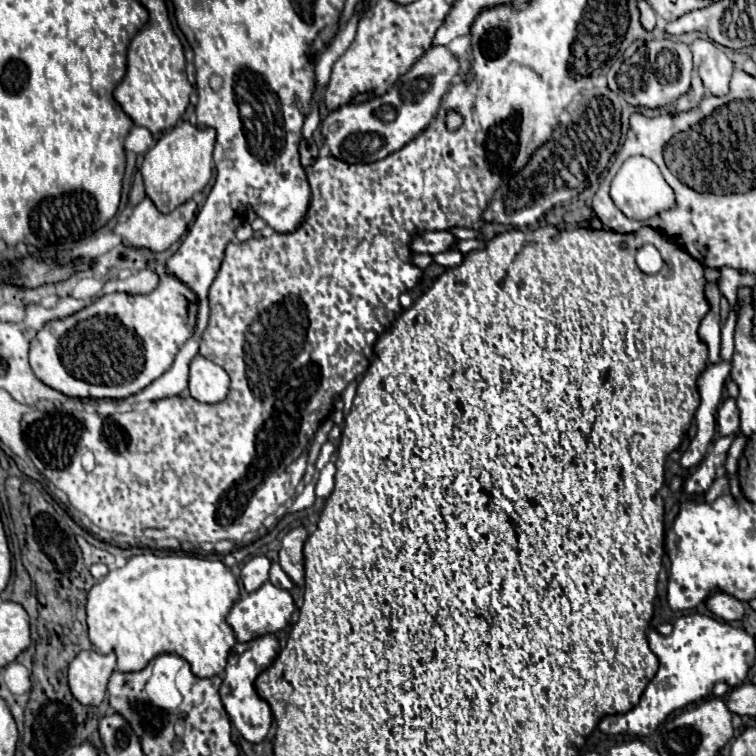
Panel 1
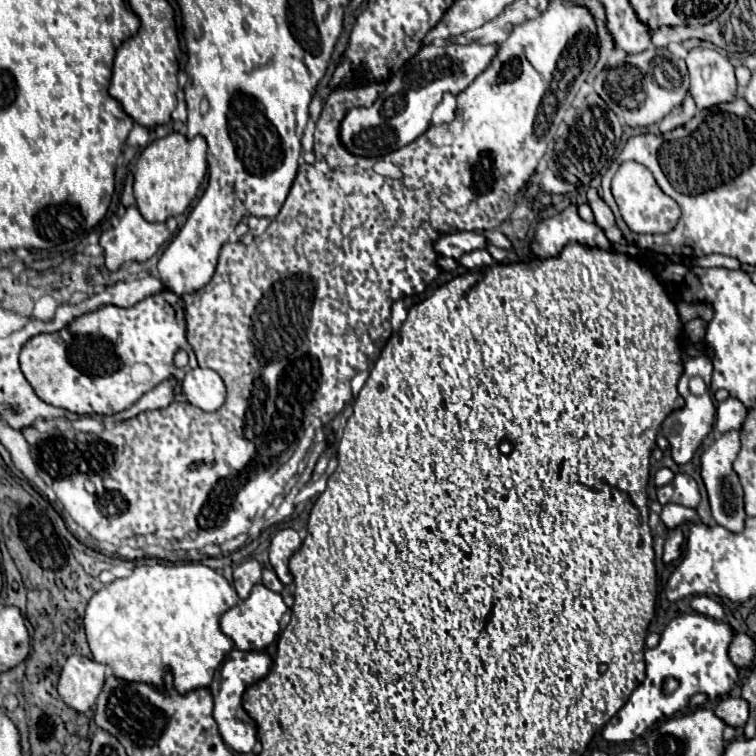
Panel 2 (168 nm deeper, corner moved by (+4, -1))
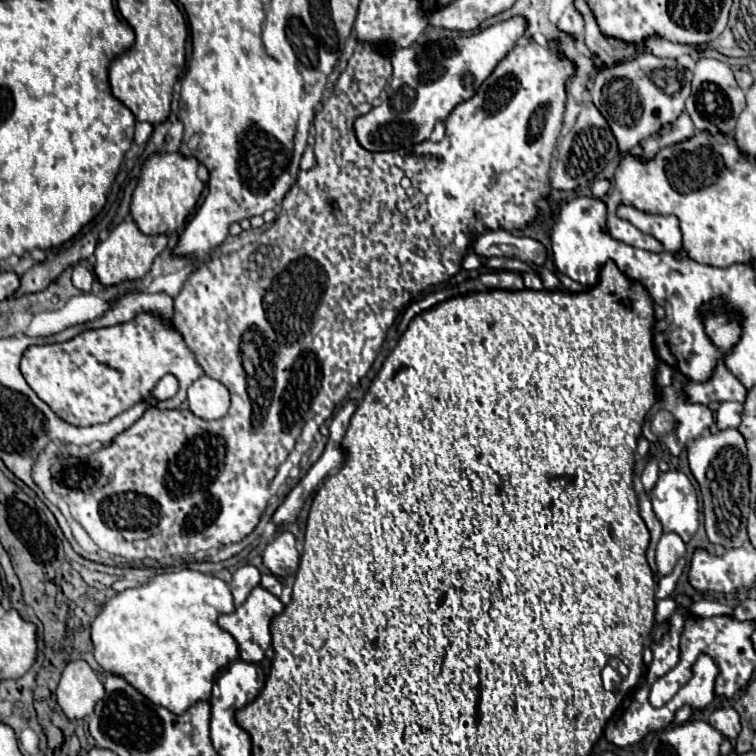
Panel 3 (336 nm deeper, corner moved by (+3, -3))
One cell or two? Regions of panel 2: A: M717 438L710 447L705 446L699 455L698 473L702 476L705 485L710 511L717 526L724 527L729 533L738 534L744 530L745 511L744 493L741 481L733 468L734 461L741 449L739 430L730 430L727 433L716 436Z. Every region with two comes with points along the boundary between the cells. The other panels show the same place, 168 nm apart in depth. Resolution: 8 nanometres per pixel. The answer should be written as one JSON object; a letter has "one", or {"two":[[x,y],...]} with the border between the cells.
{"A":"one"}

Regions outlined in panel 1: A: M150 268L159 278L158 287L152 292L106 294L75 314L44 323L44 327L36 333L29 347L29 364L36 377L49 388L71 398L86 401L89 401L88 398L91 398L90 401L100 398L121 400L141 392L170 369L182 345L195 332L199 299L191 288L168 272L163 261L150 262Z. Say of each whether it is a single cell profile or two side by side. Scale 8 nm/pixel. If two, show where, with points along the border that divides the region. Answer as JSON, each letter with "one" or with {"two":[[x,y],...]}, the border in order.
{"A":"one"}

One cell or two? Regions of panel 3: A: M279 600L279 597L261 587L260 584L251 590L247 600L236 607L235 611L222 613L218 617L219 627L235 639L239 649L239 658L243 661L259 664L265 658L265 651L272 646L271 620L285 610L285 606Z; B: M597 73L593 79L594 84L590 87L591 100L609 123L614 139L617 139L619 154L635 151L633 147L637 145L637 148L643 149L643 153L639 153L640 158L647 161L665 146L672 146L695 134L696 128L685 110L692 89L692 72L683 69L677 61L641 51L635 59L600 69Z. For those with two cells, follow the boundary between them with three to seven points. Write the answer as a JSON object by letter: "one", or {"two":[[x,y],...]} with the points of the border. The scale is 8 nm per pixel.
{"A":"one","B":{"two":[[684,109],[674,120],[662,125],[646,138],[640,144],[640,147]]}}

